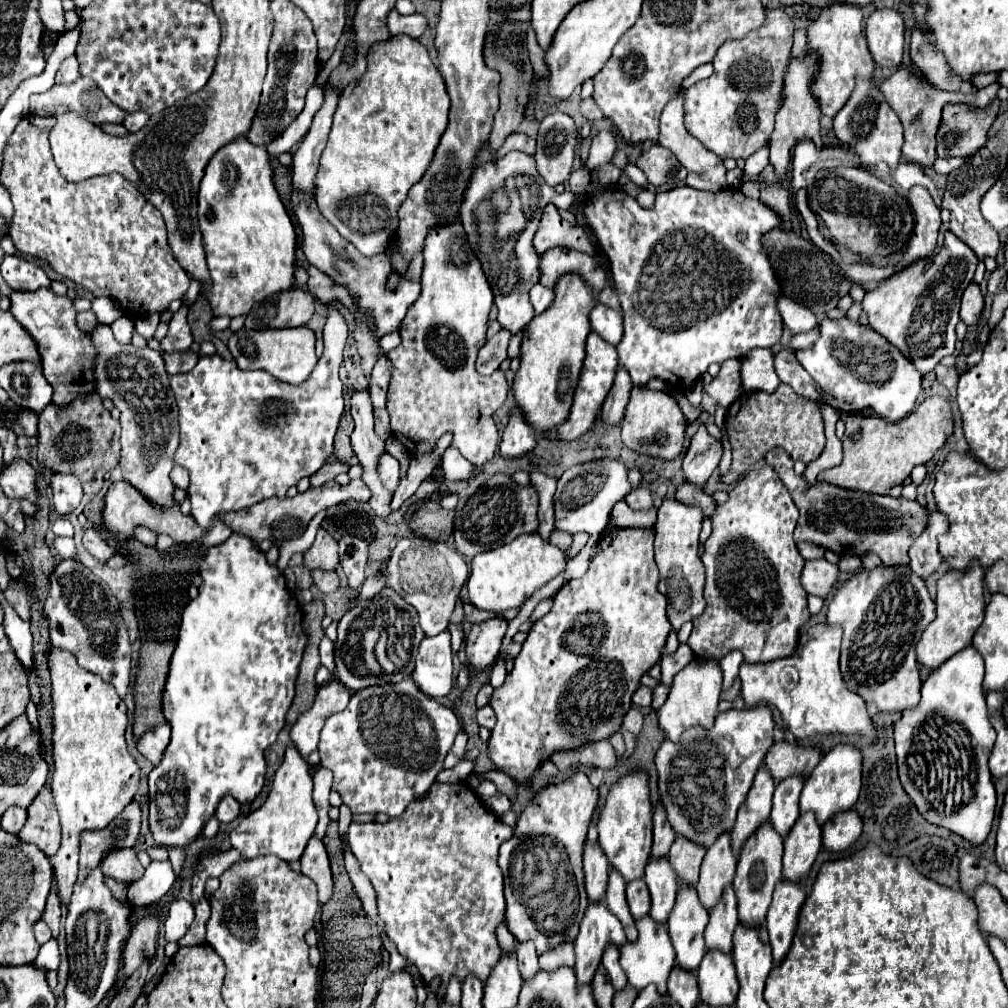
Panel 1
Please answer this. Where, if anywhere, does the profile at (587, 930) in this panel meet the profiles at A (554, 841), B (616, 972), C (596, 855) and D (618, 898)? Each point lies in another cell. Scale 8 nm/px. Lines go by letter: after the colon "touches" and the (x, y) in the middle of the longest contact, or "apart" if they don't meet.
A: touches (581, 920)
B: touches (605, 949)
C: touches (596, 899)
D: touches (611, 912)

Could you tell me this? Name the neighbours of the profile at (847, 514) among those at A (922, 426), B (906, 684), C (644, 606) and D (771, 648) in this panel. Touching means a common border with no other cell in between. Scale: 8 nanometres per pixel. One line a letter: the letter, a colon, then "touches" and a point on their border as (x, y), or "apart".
A: touches (852, 489)
B: touches (893, 565)
C: apart
D: touches (790, 496)

